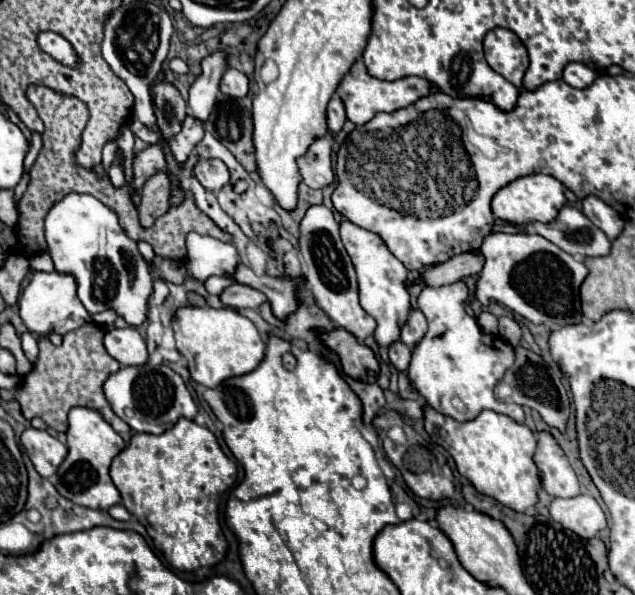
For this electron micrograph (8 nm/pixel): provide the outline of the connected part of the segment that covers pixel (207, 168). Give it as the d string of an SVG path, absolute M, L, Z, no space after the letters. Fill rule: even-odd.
M198 160L196 168L194 168L194 176L200 180L200 184L206 188L206 190L220 190L228 184L230 180L230 172L226 168L226 164L222 160Z

